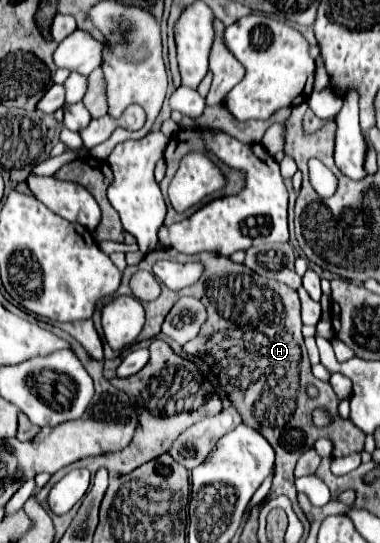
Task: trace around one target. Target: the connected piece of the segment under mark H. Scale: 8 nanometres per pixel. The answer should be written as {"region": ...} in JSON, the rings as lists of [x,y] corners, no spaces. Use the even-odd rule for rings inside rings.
{"region":[[[161,249],[153,253],[153,261],[141,261],[137,267],[131,267],[131,273],[123,275],[121,295],[129,295],[129,279],[135,271],[147,269],[151,271],[157,259],[169,261],[197,261],[203,265],[203,275],[191,287],[181,291],[169,291],[161,285],[161,295],[157,299],[173,299],[181,295],[197,297],[207,309],[207,323],[201,327],[199,337],[189,341],[183,349],[189,355],[203,359],[213,373],[217,373],[221,387],[225,389],[231,405],[241,413],[243,423],[251,429],[259,431],[275,449],[275,475],[273,485],[267,499],[277,495],[287,495],[293,503],[297,515],[303,515],[297,505],[295,477],[293,469],[297,459],[313,447],[319,437],[331,437],[335,449],[349,455],[363,449],[363,433],[353,427],[353,423],[343,421],[335,415],[337,397],[333,395],[329,385],[323,385],[313,377],[307,349],[303,345],[301,335],[301,303],[295,289],[289,289],[275,279],[265,279],[251,271],[245,265],[233,263],[229,257],[217,253],[199,253],[199,255],[181,255],[175,249]],[[313,381],[319,387],[319,397],[309,399],[305,393],[305,385]],[[327,409],[331,413],[331,423],[325,427],[315,427],[313,411]]]}

